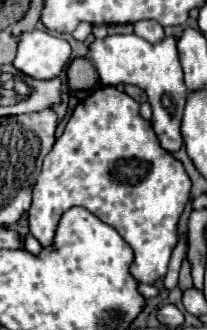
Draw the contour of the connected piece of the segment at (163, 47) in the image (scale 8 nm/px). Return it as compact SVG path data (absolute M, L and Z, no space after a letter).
M136 34L128 36L108 36L106 40L96 40L90 46L90 60L94 62L100 82L104 86L118 86L118 84L132 84L142 88L148 94L148 102L152 106L152 126L158 134L160 146L168 152L176 152L182 146L180 122L182 112L186 106L186 84L184 72L178 60L178 38L166 36L164 40L150 44Z

